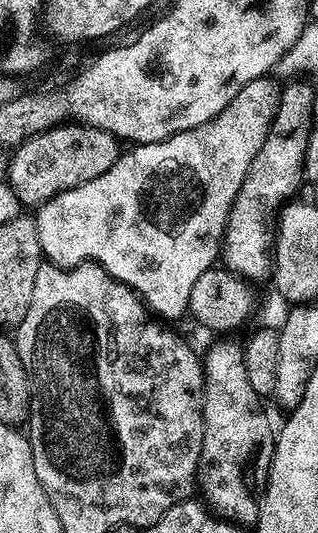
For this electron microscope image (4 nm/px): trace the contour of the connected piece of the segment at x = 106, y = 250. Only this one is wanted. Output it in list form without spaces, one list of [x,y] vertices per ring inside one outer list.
[[[266,76],[251,80],[251,84],[244,86],[239,92],[239,96],[235,96],[235,100],[231,100],[231,104],[227,104],[227,108],[223,108],[223,112],[219,112],[219,116],[215,116],[207,124],[203,124],[199,128],[191,128],[187,132],[179,132],[175,136],[165,139],[164,142],[142,142],[134,145],[129,150],[126,149],[103,176],[97,176],[95,180],[89,180],[87,184],[76,186],[59,197],[45,202],[35,214],[42,255],[52,265],[62,268],[74,268],[82,264],[101,266],[110,277],[121,285],[129,287],[158,319],[169,320],[165,318],[181,318],[183,316],[185,318],[189,314],[192,286],[203,276],[203,272],[213,268],[218,259],[222,257],[223,243],[226,241],[229,229],[229,213],[259,148],[263,148],[263,144],[267,140],[280,95],[281,86],[274,77]]]

